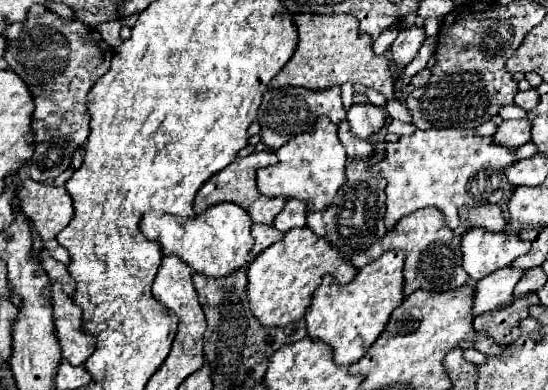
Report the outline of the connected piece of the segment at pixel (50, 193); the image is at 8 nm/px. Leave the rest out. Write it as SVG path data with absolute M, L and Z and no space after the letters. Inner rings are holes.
M25 180L23 186L17 192L17 198L19 198L19 204L21 204L21 212L25 216L29 216L31 226L43 238L43 246L47 250L53 250L51 256L55 260L67 264L69 262L69 252L63 246L59 246L57 240L55 240L57 232L61 228L65 228L69 224L69 220L73 218L73 202L71 202L71 196L67 194L67 190L63 186L47 186L47 184L39 184L39 182L33 182L33 180Z

